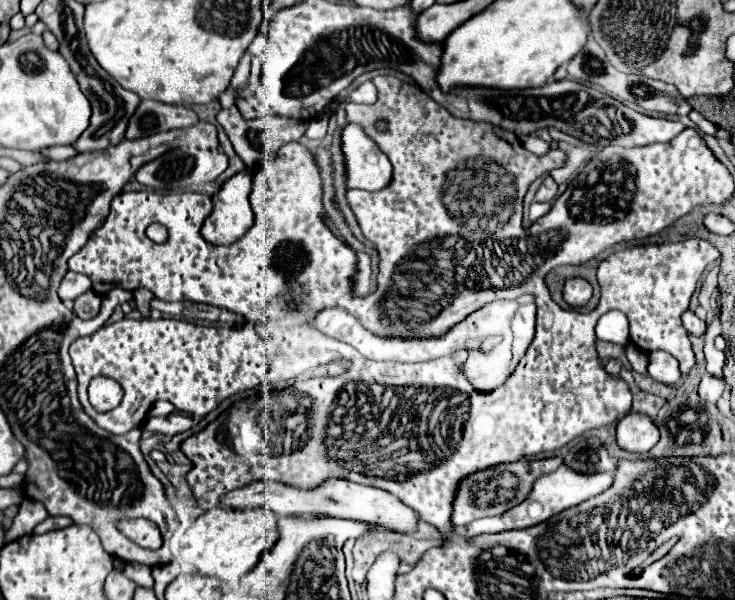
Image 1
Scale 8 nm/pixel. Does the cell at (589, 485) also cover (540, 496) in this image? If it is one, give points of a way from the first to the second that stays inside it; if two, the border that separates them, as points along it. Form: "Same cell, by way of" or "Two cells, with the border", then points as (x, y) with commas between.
Same cell, by way of (564, 488)

